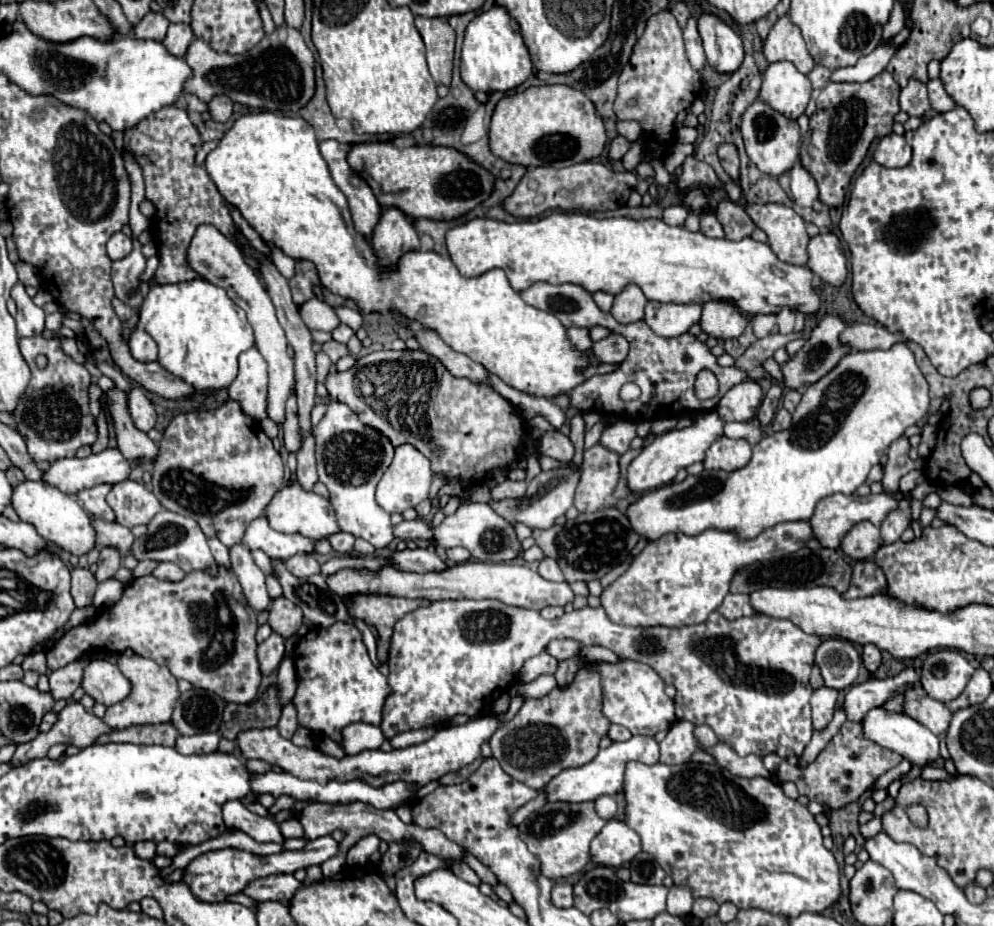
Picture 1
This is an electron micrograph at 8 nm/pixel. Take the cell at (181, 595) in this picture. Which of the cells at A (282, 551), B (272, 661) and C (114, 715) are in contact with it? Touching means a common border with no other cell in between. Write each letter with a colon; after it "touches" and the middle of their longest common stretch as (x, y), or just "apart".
A: apart
B: touches (258, 659)
C: touches (159, 664)

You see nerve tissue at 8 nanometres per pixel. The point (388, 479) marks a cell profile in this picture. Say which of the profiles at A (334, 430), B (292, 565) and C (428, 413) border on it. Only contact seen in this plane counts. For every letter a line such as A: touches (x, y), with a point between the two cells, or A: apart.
A: touches (378, 483)
B: apart
C: touches (421, 452)

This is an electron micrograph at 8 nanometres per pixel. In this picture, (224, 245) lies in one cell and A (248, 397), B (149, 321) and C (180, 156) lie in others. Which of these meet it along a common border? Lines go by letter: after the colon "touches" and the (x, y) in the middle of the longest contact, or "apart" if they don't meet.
A: touches (267, 378)
B: touches (234, 303)
C: touches (226, 237)

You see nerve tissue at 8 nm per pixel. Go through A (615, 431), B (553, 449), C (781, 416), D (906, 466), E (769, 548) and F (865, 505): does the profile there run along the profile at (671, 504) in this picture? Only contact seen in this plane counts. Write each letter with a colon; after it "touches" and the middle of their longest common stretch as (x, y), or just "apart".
A: apart
B: apart
C: touches (786, 428)
D: touches (892, 442)
E: touches (728, 529)
F: touches (825, 497)

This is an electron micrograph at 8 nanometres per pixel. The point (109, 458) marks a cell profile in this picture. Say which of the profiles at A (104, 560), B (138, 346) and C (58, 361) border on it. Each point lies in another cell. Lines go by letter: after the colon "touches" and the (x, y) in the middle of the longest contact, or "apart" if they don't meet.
A: apart
B: apart
C: touches (59, 459)

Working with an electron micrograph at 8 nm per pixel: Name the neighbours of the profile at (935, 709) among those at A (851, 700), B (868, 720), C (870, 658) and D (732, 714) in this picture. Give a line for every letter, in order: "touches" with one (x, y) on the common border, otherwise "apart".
A: touches (910, 685)
B: touches (920, 723)
C: apart
D: apart

